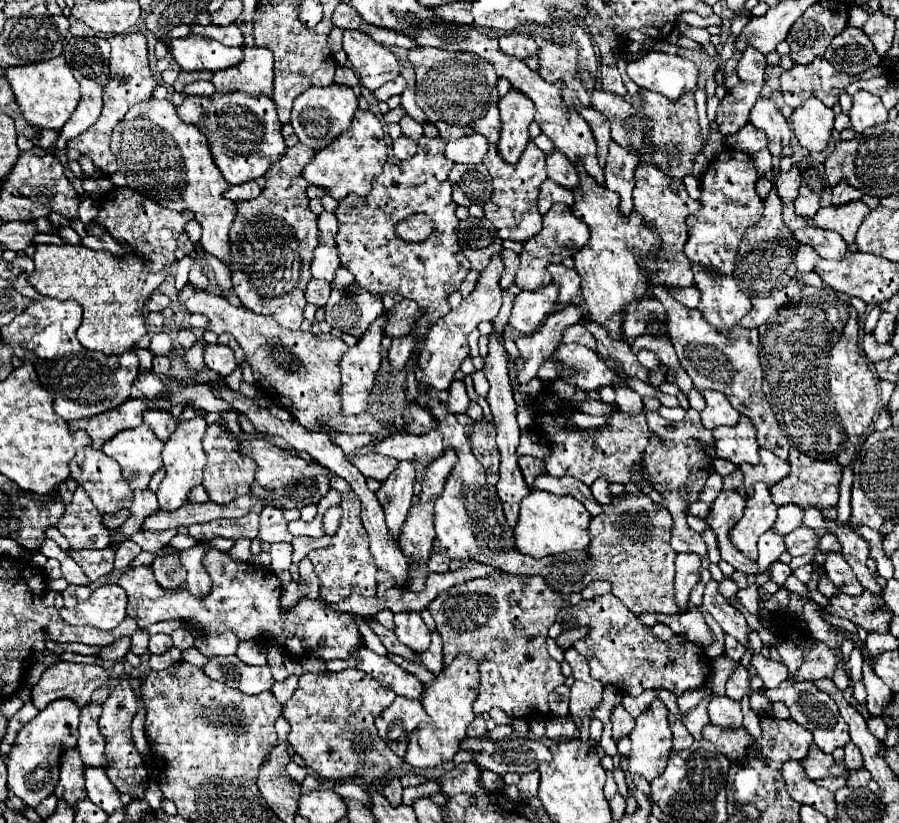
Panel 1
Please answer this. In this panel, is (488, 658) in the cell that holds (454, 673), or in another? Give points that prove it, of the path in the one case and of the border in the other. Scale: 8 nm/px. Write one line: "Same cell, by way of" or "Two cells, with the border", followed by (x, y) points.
Two cells, with the border (444, 666), (452, 663), (458, 655), (467, 655), (479, 663), (479, 695), (477, 701), (473, 704), (474, 713), (477, 716)

